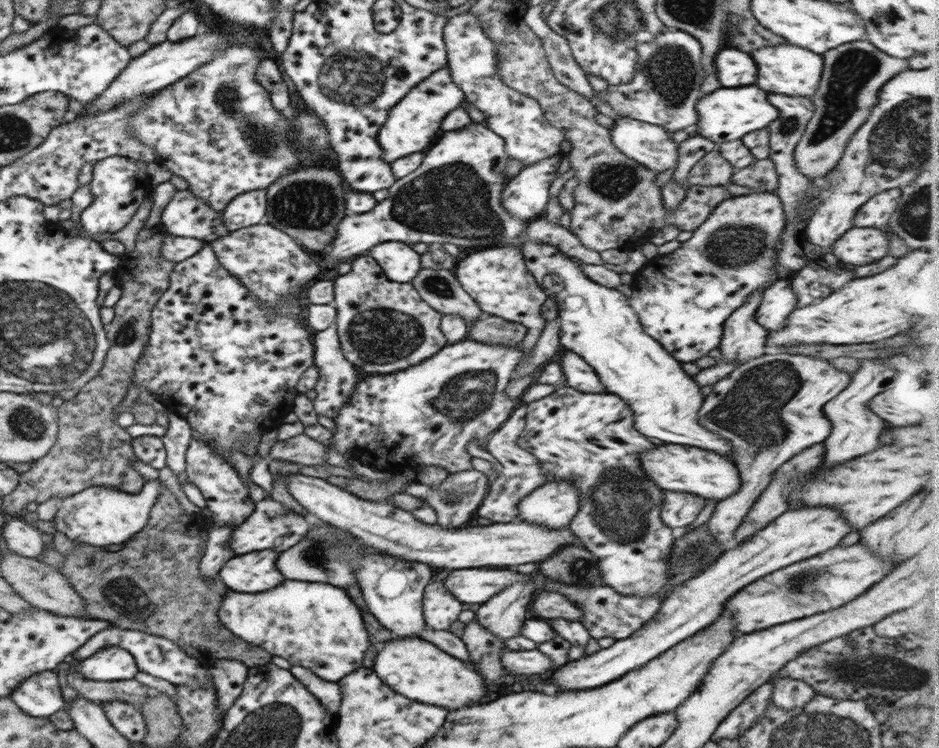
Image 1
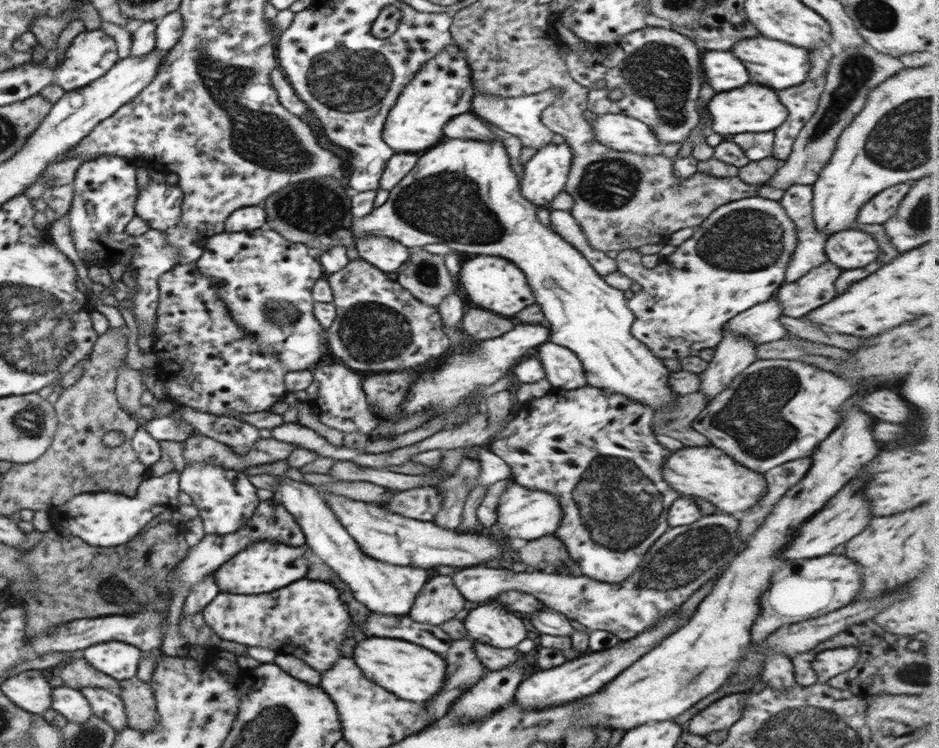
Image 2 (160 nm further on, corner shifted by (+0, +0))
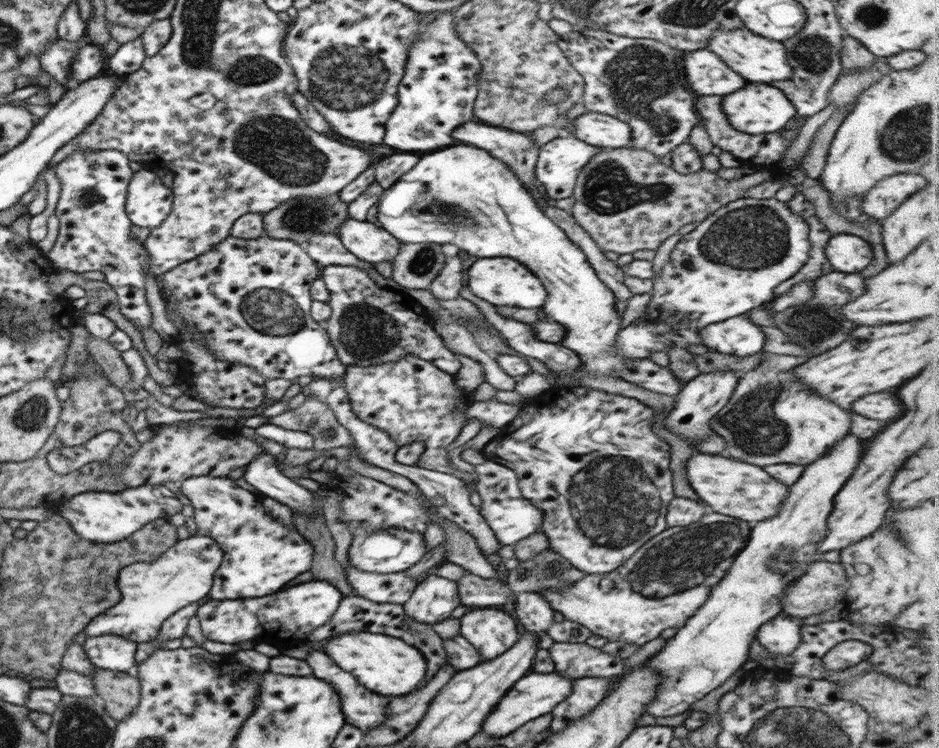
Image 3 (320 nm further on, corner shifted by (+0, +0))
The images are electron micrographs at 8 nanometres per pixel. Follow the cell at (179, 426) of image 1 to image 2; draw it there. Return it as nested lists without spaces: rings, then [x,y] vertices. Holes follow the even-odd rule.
[[[174,471],[161,475],[149,474],[132,496],[111,493],[110,491],[94,491],[78,494],[66,504],[56,507],[56,524],[67,528],[74,536],[81,538],[90,546],[108,547],[126,544],[132,540],[150,520],[166,509],[177,508],[179,476]]]

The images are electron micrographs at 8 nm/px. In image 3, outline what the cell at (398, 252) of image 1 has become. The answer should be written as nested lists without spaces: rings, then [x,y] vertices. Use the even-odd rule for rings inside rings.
[[[350,217],[339,226],[338,235],[348,252],[372,265],[392,262],[401,243],[382,227]]]

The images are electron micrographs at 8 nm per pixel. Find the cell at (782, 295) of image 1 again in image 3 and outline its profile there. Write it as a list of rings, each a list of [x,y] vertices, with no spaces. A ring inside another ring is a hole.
[[[746,314],[716,322],[700,330],[701,344],[710,351],[750,357],[762,351],[766,339],[760,326],[753,324]]]

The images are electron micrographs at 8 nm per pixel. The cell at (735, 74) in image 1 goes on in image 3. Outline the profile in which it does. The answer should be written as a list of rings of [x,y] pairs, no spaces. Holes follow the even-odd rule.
[[[706,48],[681,54],[688,87],[700,96],[726,96],[734,90],[740,90],[746,82]]]

